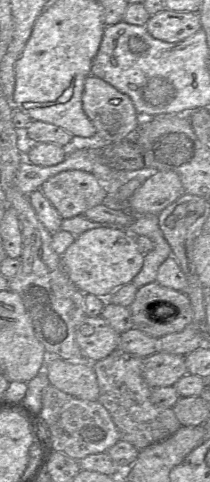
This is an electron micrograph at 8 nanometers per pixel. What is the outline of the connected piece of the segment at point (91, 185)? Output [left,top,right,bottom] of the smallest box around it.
[40,170,107,219]

